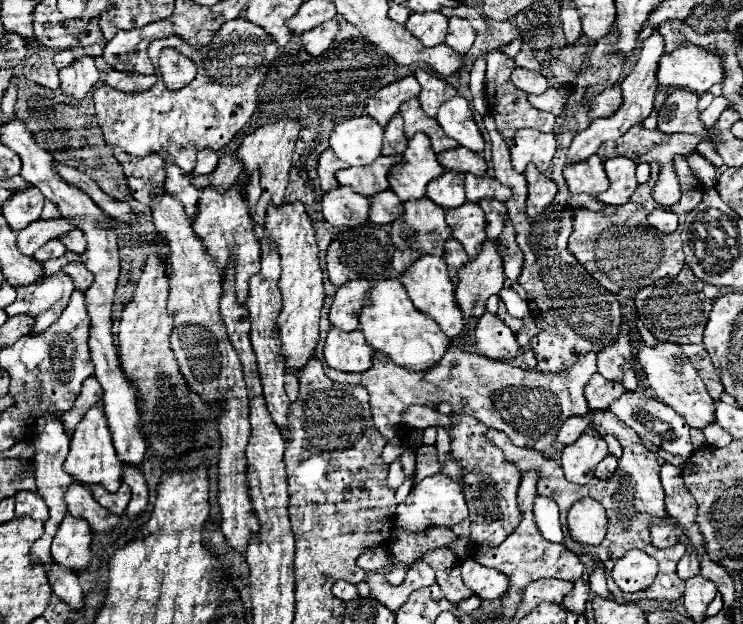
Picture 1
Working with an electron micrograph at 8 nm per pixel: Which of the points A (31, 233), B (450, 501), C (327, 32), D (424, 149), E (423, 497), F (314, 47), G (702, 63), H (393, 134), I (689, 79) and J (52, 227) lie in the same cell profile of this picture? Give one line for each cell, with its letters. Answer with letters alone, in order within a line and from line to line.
A J
B E
C F
D
G I
H

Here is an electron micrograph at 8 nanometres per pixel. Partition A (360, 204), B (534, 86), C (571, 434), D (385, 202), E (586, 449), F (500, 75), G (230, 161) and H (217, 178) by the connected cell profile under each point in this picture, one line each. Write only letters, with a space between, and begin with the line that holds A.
A
B
C
D
E
F
G H

